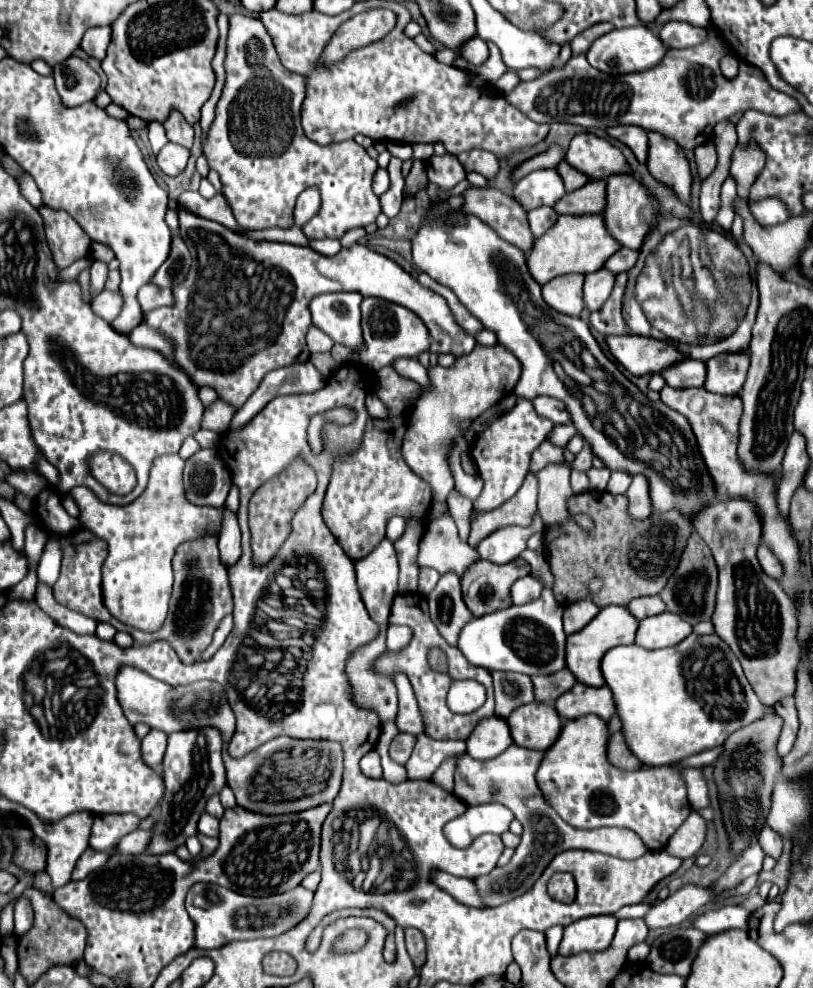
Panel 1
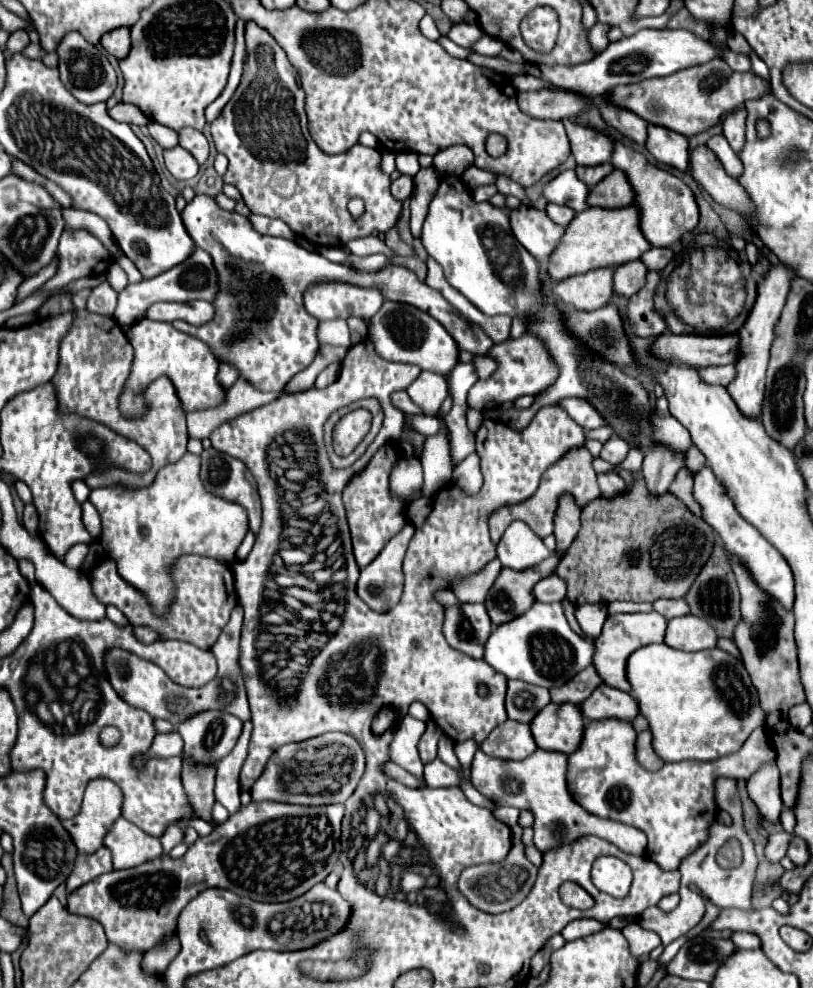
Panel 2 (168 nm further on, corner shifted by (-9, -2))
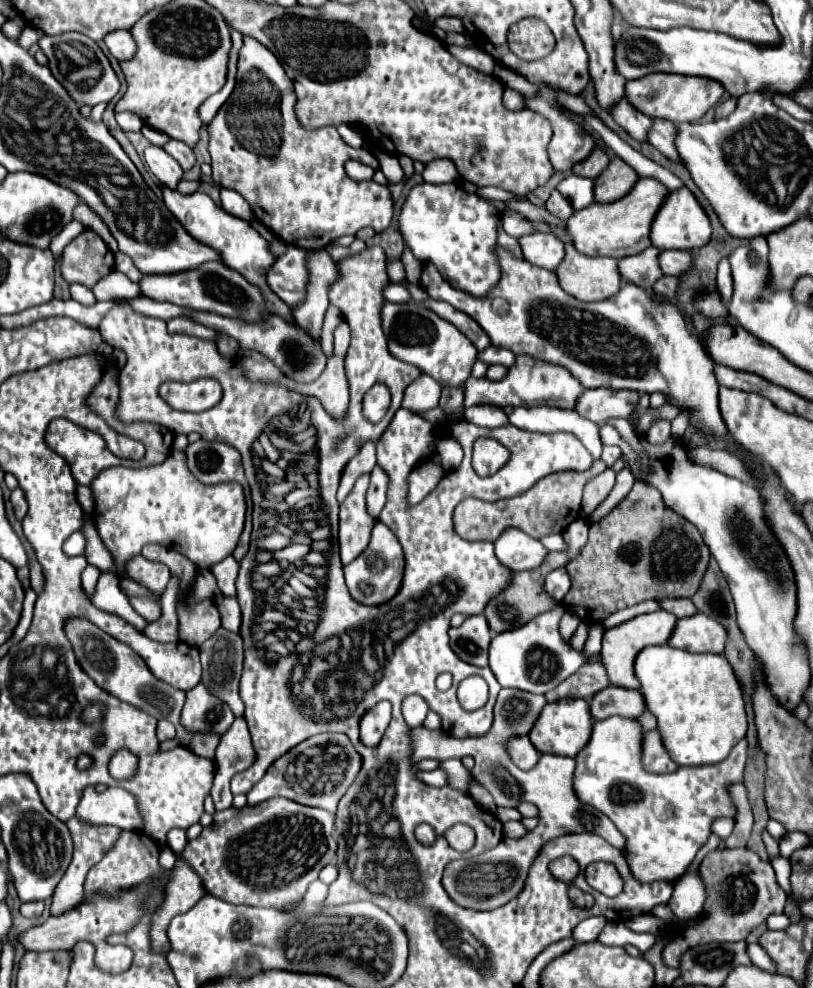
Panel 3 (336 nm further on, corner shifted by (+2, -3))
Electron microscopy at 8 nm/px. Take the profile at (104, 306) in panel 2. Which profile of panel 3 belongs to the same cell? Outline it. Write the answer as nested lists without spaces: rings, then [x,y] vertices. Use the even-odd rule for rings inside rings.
[[[71,284],[71,298],[83,306],[93,306],[97,302],[91,288],[87,288],[83,284]]]

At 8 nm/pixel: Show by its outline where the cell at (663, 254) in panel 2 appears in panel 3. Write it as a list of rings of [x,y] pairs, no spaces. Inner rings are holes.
[[[663,250],[659,252],[659,264],[663,274],[681,274],[691,266],[691,252],[687,250]]]

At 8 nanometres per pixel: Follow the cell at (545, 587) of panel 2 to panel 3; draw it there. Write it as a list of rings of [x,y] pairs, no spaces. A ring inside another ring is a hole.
[[[557,568],[549,572],[545,578],[545,592],[557,602],[561,602],[563,596],[569,592],[569,586],[571,586],[571,580],[565,568]]]

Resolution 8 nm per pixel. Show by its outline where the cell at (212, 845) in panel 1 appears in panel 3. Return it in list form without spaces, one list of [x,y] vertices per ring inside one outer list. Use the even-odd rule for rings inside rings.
[[[197,734],[197,736],[191,738],[189,750],[191,750],[193,754],[197,754],[197,756],[203,756],[203,758],[209,758],[209,760],[211,760],[217,744],[219,744],[219,736],[215,736],[215,734],[207,734],[207,736]]]

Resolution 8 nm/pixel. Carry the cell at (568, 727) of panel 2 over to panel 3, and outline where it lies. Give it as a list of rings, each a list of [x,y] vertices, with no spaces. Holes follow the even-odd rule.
[[[559,700],[553,704],[547,704],[537,718],[537,724],[531,728],[529,738],[531,744],[539,752],[547,754],[561,754],[561,756],[577,756],[577,752],[587,744],[591,736],[591,714],[589,714],[589,702],[587,700]]]

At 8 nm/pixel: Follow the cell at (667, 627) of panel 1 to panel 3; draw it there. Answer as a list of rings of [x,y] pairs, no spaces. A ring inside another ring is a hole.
[[[695,614],[689,618],[677,620],[671,638],[667,644],[671,648],[687,650],[687,652],[713,652],[721,654],[725,648],[725,628],[703,614]]]

